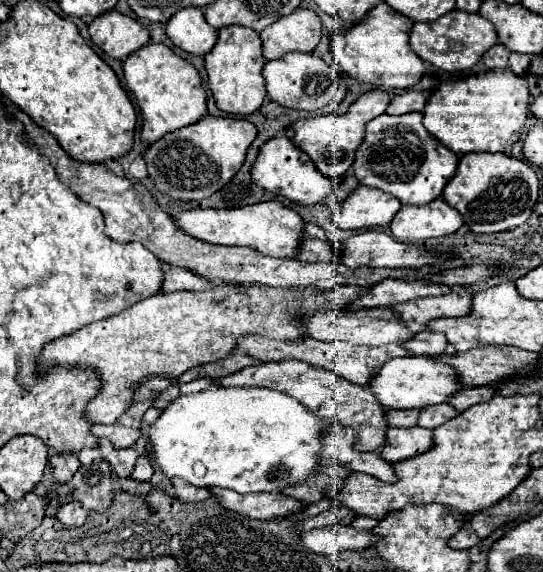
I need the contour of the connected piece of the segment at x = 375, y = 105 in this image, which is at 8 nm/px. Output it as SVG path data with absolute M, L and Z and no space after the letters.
M382 89L368 91L350 105L346 115L322 115L322 117L310 117L310 119L296 121L292 125L294 127L292 141L296 143L296 147L300 147L304 153L308 153L308 157L314 161L314 165L320 173L324 173L330 179L342 179L354 163L354 153L364 139L366 123L370 119L382 115L386 111L388 103L390 103L390 95L386 91L382 91Z

